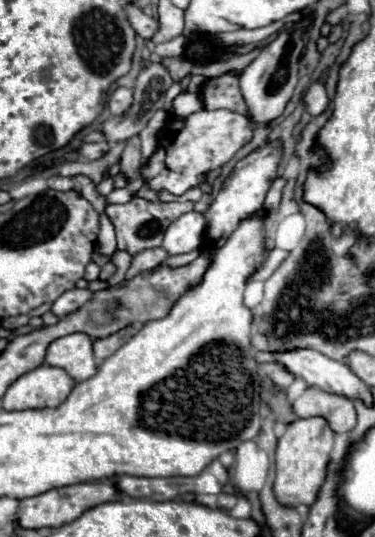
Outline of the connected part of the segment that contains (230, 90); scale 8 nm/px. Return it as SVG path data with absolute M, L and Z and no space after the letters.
M226 72L218 78L208 78L200 88L200 98L206 110L226 108L246 116L246 102L238 90L238 72Z

